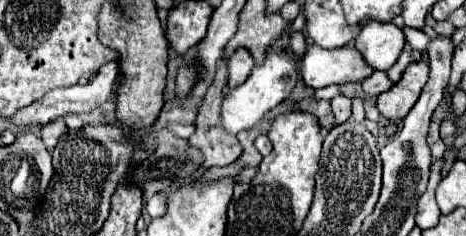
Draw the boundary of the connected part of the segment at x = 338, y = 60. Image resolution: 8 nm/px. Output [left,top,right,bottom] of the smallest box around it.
[294,45,370,89]

